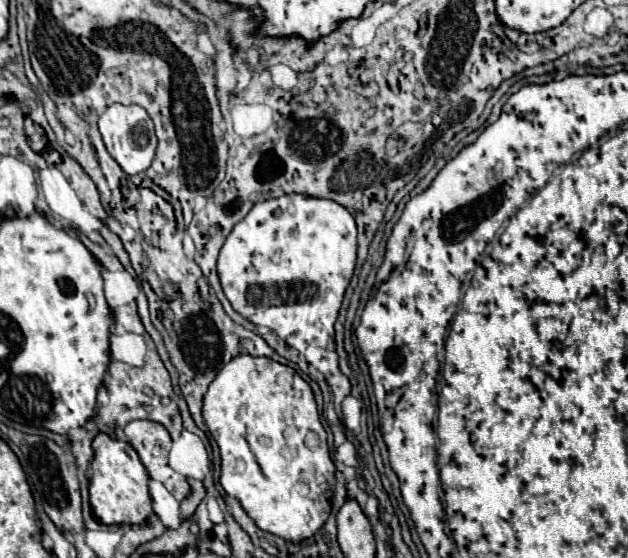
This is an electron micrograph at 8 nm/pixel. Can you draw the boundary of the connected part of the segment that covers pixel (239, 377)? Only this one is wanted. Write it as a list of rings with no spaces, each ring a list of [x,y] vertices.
[[[238,354],[216,374],[208,386],[202,402],[202,418],[220,448],[222,488],[240,500],[242,508],[258,524],[258,528],[284,540],[298,542],[314,536],[318,528],[324,526],[330,514],[334,462],[330,460],[326,430],[320,422],[312,388],[296,374],[294,368],[270,358]]]

